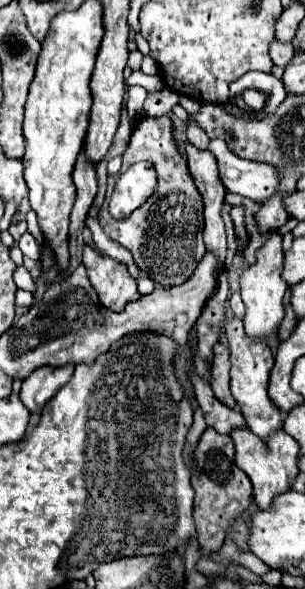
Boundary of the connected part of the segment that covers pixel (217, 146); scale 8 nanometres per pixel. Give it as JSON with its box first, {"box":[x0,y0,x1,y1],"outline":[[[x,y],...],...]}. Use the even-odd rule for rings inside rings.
{"box":[209,139,281,203],"outline":[[[213,139],[209,151],[217,157],[221,181],[227,191],[253,199],[257,203],[267,201],[277,191],[281,177],[281,171],[277,167],[233,155],[223,139]]]}

